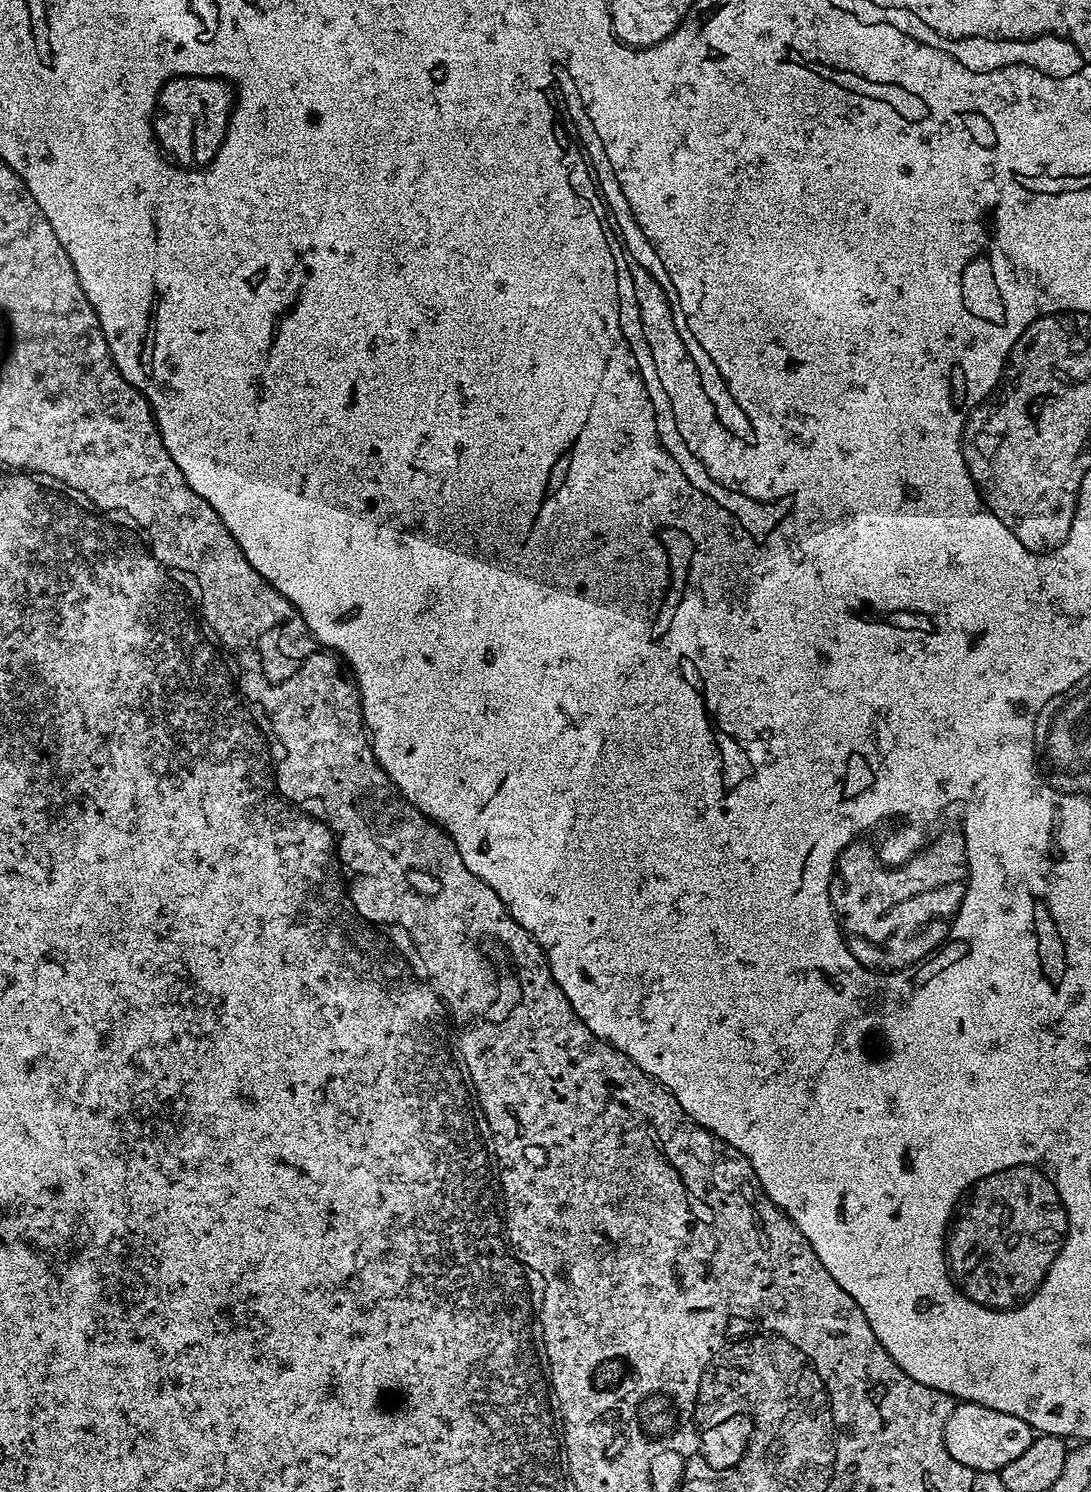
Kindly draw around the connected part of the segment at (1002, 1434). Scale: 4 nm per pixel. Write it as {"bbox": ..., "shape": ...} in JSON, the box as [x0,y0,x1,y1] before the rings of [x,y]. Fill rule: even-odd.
{"bbox":[944,1402,1034,1473],"shape":[[[967,1402],[957,1403],[944,1431],[944,1445],[950,1458],[954,1458],[954,1462],[962,1462],[962,1466],[971,1468],[973,1473],[999,1472],[1009,1462],[1014,1462],[1014,1458],[1030,1450],[1033,1439],[1034,1430],[1022,1422],[1022,1418],[1014,1418],[1014,1414],[1002,1414],[1002,1410],[990,1410],[990,1406]]]}

